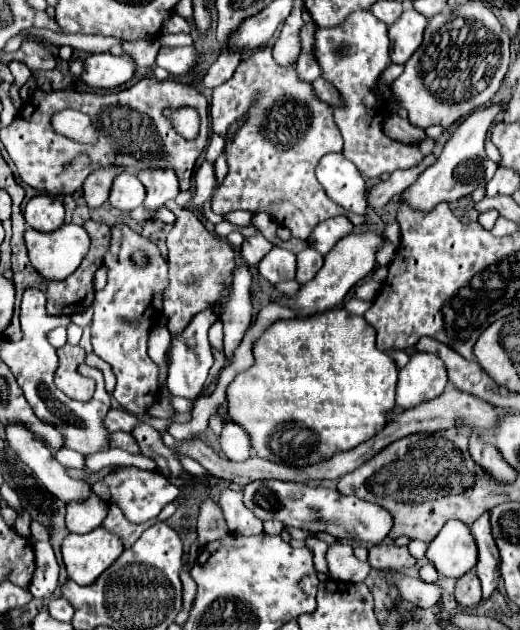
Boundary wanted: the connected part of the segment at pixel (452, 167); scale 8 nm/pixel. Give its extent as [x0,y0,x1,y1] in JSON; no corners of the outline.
[399,105,501,213]

